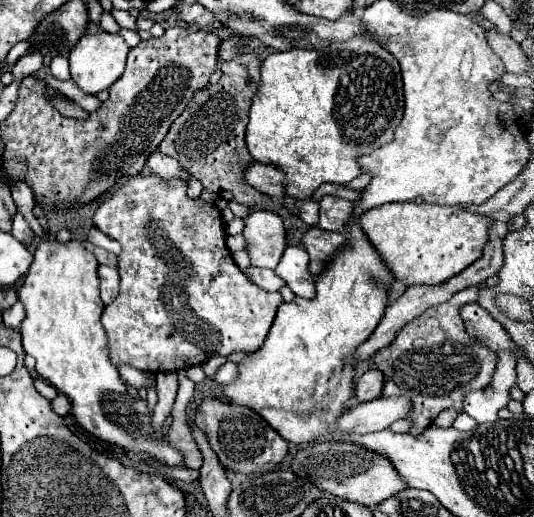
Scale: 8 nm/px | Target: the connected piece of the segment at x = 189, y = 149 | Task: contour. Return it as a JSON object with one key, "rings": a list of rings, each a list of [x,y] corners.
{"rings":[[[240,53],[232,61],[222,63],[222,79],[216,85],[200,89],[182,115],[172,123],[158,151],[178,159],[206,191],[226,201],[246,203],[258,209],[272,209],[270,197],[262,195],[244,181],[244,169],[252,157],[244,143],[248,111],[260,83],[260,59],[254,53]]]}

